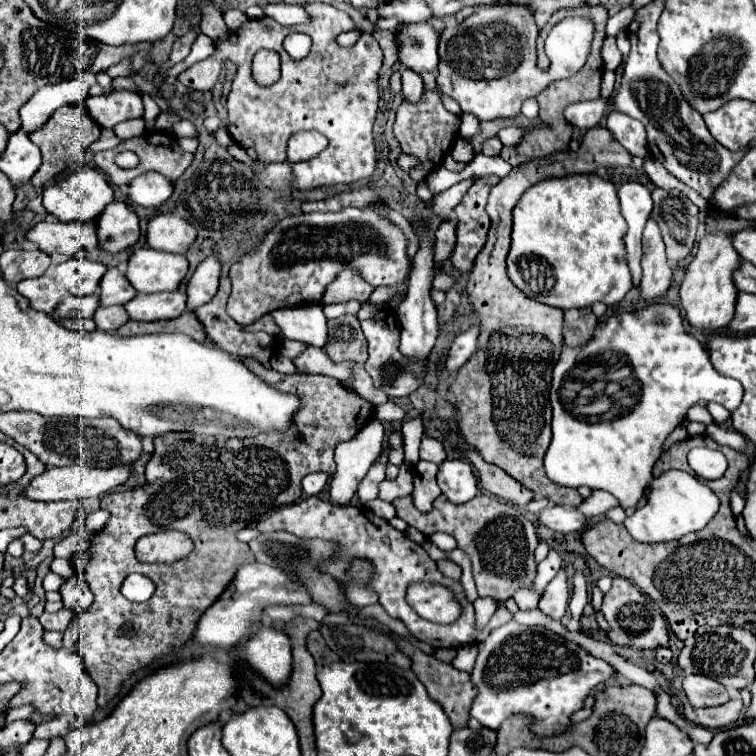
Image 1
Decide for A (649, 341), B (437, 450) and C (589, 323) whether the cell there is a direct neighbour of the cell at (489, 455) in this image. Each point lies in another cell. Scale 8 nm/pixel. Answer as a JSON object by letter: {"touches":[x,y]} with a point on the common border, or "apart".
{"A":{"touches":[551,429]},"B":"apart","C":{"touches":[562,327]}}

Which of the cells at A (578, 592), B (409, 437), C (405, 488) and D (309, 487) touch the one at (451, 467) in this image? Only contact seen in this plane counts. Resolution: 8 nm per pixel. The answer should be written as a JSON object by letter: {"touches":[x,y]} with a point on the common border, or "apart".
{"A":"apart","B":"apart","C":"apart","D":"apart"}

